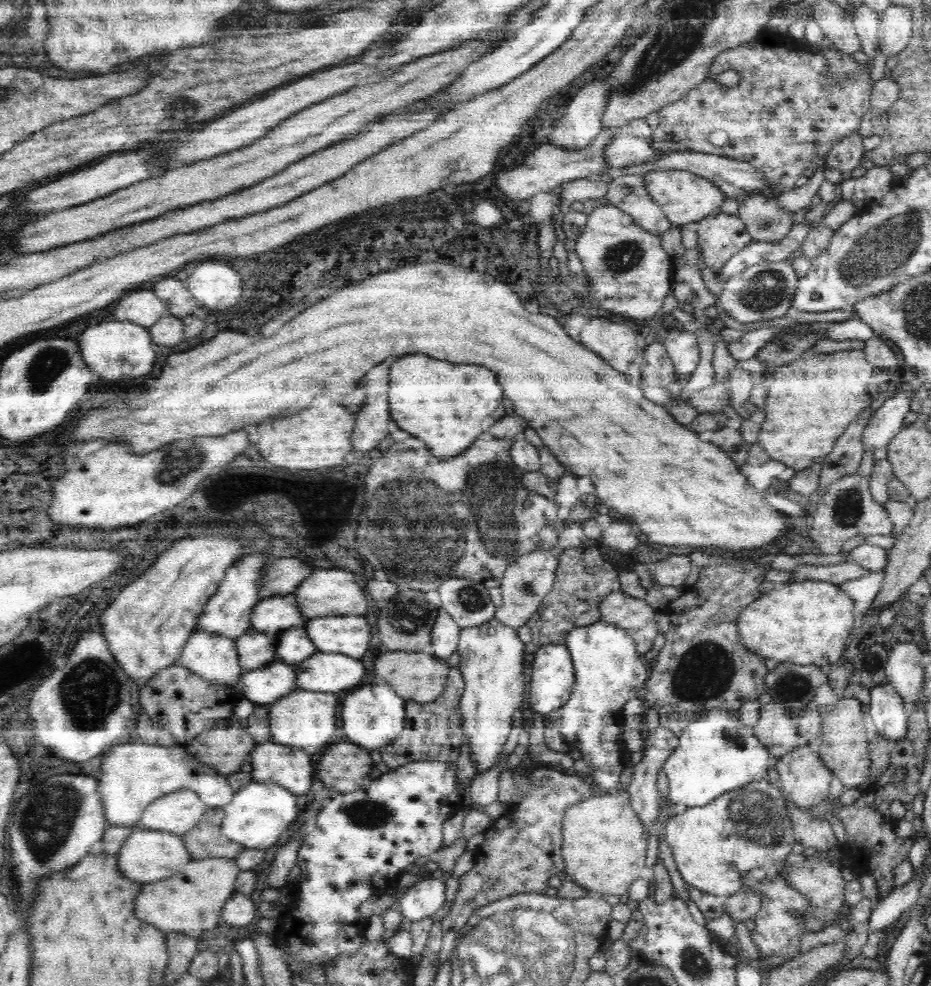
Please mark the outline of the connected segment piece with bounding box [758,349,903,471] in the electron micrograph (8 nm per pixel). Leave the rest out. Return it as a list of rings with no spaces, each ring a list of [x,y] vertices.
[[[863,350],[807,358],[776,370],[774,382],[767,387],[768,398],[762,407],[766,418],[758,434],[758,444],[772,459],[796,471],[830,454],[836,438],[856,420],[860,410],[870,407],[872,400],[884,401],[903,386],[898,372],[871,366]]]

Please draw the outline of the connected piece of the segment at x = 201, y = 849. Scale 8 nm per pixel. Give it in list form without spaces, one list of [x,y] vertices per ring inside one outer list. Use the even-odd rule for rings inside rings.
[[[209,807],[202,820],[182,836],[192,859],[235,859],[246,848],[223,836],[221,831],[225,812],[223,807]]]

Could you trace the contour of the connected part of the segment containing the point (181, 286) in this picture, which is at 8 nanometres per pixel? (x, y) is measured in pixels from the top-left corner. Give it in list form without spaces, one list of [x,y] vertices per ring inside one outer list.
[[[161,278],[151,284],[156,284],[156,286],[150,286],[150,288],[160,300],[168,305],[171,314],[178,318],[192,315],[192,312],[200,306],[200,303],[192,296],[182,280]]]

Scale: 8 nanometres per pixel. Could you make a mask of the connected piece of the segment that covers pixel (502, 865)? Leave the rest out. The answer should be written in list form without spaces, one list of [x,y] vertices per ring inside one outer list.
[[[545,766],[534,770],[529,778],[531,778],[533,787],[527,795],[521,798],[517,809],[507,810],[473,845],[474,865],[470,871],[460,876],[459,889],[453,900],[452,908],[440,922],[443,941],[437,958],[439,970],[444,962],[452,957],[459,940],[458,933],[476,909],[514,894],[544,893],[549,887],[548,880],[564,871],[562,826],[565,812],[570,806],[592,797],[596,793],[595,789],[588,776],[578,775],[572,771],[565,772],[559,767]]]

